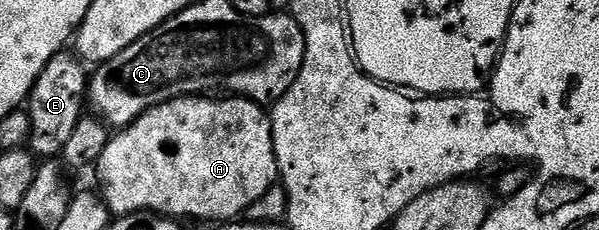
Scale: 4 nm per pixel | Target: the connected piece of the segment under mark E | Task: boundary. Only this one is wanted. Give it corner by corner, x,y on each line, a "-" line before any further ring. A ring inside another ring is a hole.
63,51
56,54
37,77
26,100
28,149
35,158
52,159
59,156
67,139
74,133
74,126
82,118
84,96
87,94
88,73
84,70
85,66
71,52

